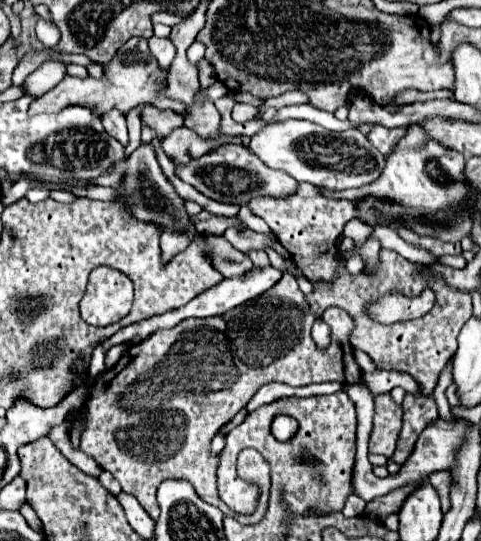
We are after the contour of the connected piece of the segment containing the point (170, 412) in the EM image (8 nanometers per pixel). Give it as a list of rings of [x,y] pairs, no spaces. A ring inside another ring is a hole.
[[[288,273],[266,295],[250,299],[250,303],[234,307],[226,315],[184,319],[172,329],[154,331],[142,343],[130,345],[114,365],[114,371],[110,369],[98,375],[88,389],[84,397],[86,425],[80,435],[80,449],[102,469],[110,471],[120,481],[122,491],[134,495],[152,519],[158,519],[160,513],[156,487],[164,479],[188,479],[196,493],[206,503],[222,509],[224,515],[244,525],[258,523],[268,507],[268,463],[252,448],[239,454],[237,474],[260,487],[260,499],[254,513],[234,513],[216,491],[218,457],[208,451],[210,439],[264,383],[278,381],[292,387],[324,381],[364,383],[362,369],[350,345],[354,319],[346,311],[326,311],[324,319],[332,329],[332,343],[326,351],[318,351],[310,337],[314,319],[316,315],[306,303],[306,295],[300,291],[296,277]],[[126,393],[132,395],[136,411],[120,407],[120,397]]]

